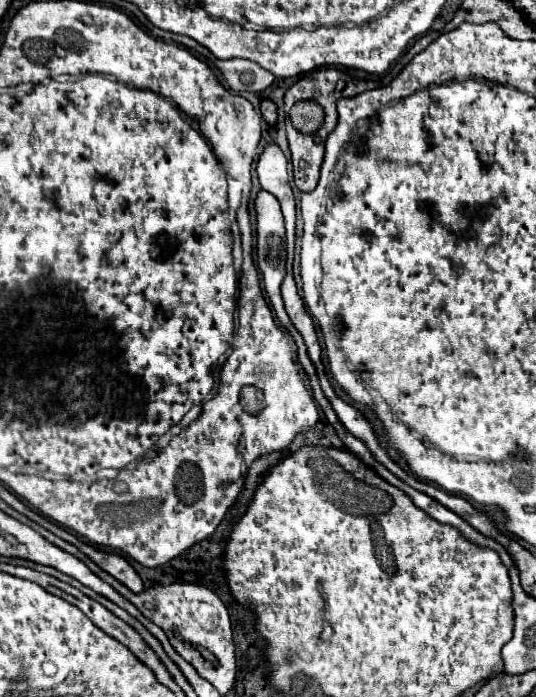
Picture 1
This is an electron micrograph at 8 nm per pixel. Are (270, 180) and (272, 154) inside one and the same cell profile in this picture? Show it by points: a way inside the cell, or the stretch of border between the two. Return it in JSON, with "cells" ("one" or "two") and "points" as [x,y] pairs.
{"cells":"one","points":[[272,167]]}

